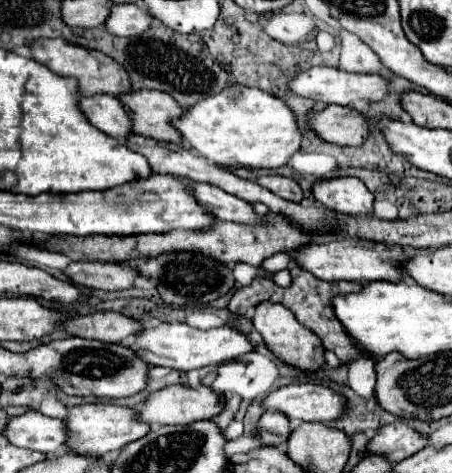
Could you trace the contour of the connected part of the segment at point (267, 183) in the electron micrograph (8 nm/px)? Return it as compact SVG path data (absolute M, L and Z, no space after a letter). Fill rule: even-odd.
M267 175L267 177L259 177L257 183L265 189L269 189L271 193L287 199L287 201L295 201L299 203L303 197L303 191L299 187L297 181L289 179L289 177L281 177L281 175Z

